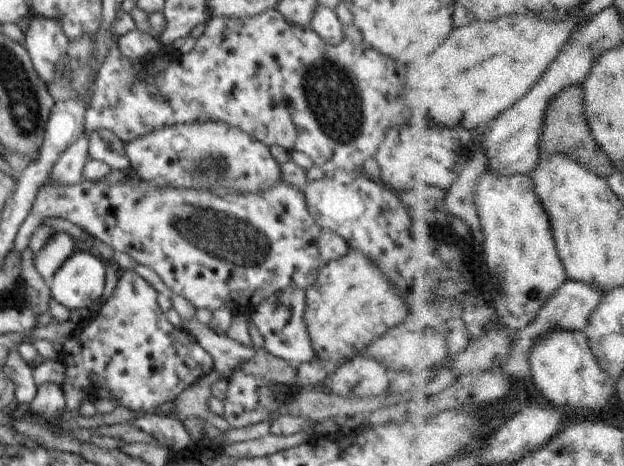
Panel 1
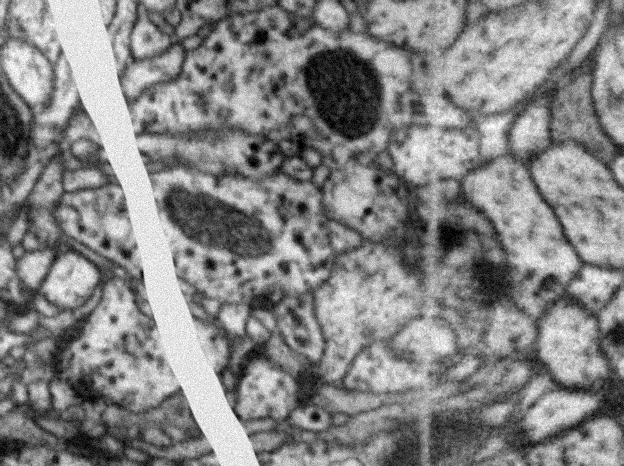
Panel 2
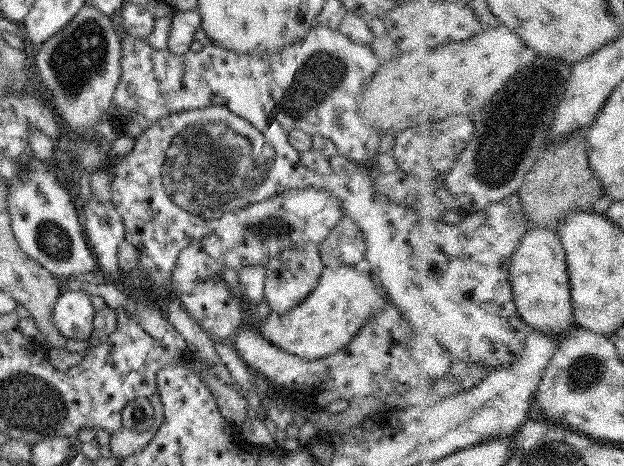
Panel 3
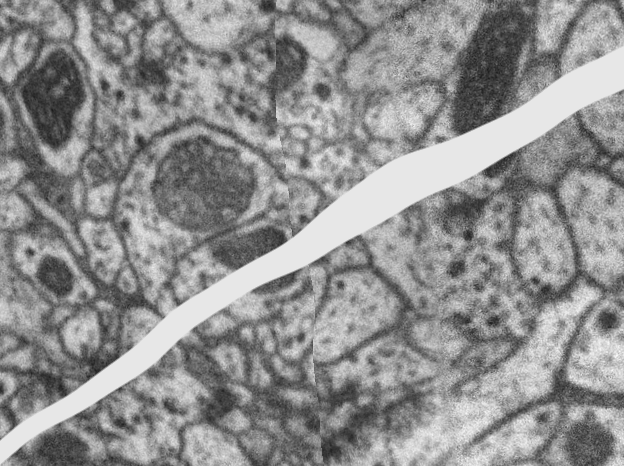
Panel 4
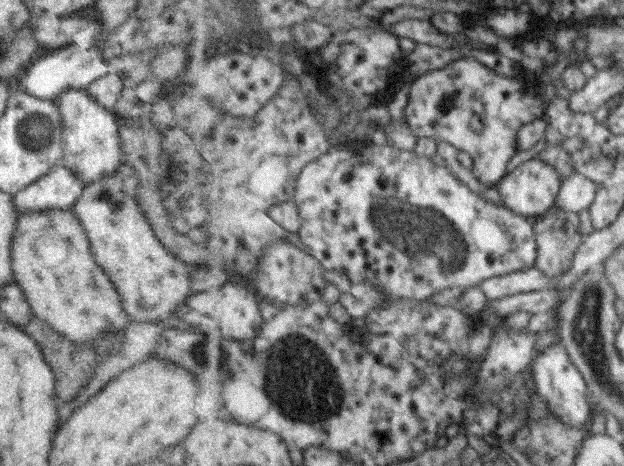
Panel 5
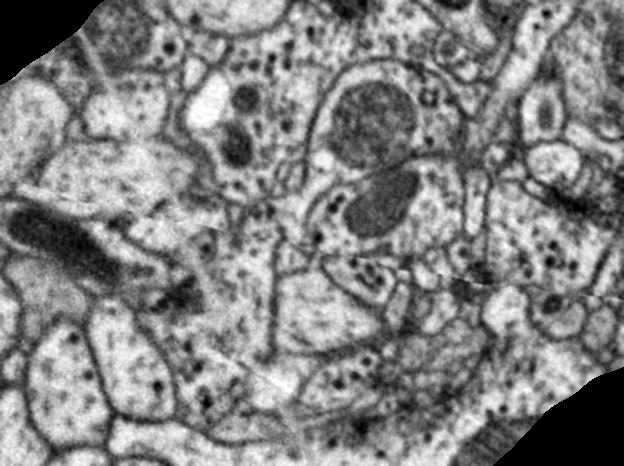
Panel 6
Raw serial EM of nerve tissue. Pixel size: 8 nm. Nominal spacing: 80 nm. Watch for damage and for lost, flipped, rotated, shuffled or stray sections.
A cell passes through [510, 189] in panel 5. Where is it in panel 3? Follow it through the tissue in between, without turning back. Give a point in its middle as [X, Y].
[74, 312]

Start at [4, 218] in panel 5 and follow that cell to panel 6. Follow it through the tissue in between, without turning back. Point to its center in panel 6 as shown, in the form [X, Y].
[18, 454]

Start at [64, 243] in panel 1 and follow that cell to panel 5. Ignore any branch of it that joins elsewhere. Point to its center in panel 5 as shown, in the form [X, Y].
[576, 193]

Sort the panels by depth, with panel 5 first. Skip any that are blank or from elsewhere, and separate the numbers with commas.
5, 2, 1, 6, 4, 3

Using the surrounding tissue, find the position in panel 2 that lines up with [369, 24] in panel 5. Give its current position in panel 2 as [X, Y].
[263, 426]

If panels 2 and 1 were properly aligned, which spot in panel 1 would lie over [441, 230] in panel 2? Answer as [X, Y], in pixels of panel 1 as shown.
[429, 235]

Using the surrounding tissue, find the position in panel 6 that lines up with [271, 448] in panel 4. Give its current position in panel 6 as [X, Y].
[458, 348]

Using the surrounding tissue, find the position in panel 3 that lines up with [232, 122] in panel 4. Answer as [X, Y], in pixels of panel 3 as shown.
[247, 113]

